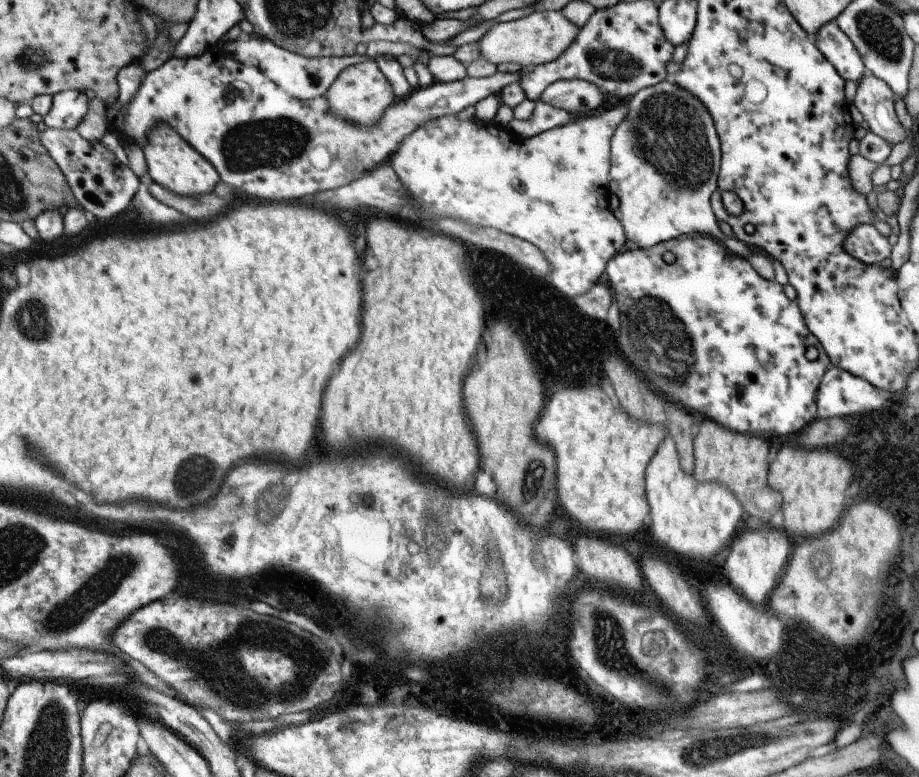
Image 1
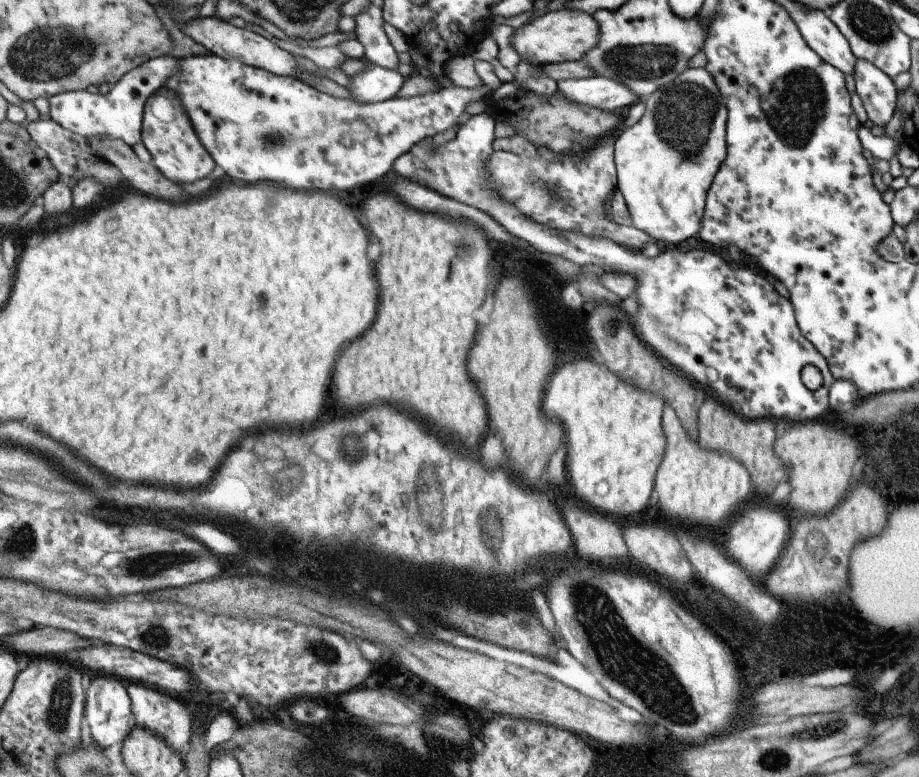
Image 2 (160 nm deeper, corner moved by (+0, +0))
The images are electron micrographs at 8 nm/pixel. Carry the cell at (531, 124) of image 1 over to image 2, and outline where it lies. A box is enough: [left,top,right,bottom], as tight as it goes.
[492,59,556,98]

